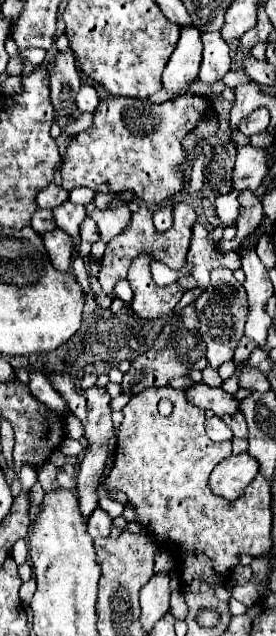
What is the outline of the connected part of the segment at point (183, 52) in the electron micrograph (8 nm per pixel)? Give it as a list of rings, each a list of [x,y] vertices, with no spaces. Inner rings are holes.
[[[182,26],[176,50],[172,52],[162,74],[162,88],[172,94],[180,94],[198,78],[200,60],[202,60],[200,32],[194,26]]]

